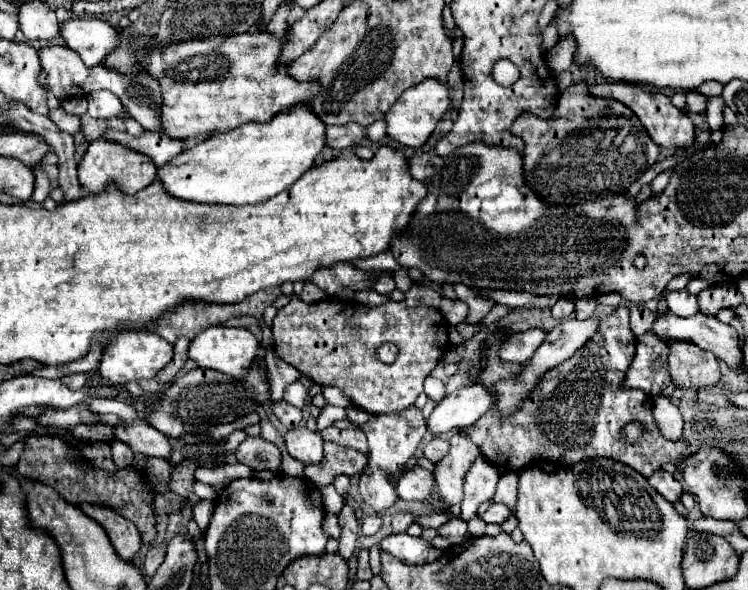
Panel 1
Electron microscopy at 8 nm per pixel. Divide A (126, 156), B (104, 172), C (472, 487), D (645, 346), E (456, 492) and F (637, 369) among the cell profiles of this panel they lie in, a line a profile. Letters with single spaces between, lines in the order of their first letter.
A B
C
D F
E

